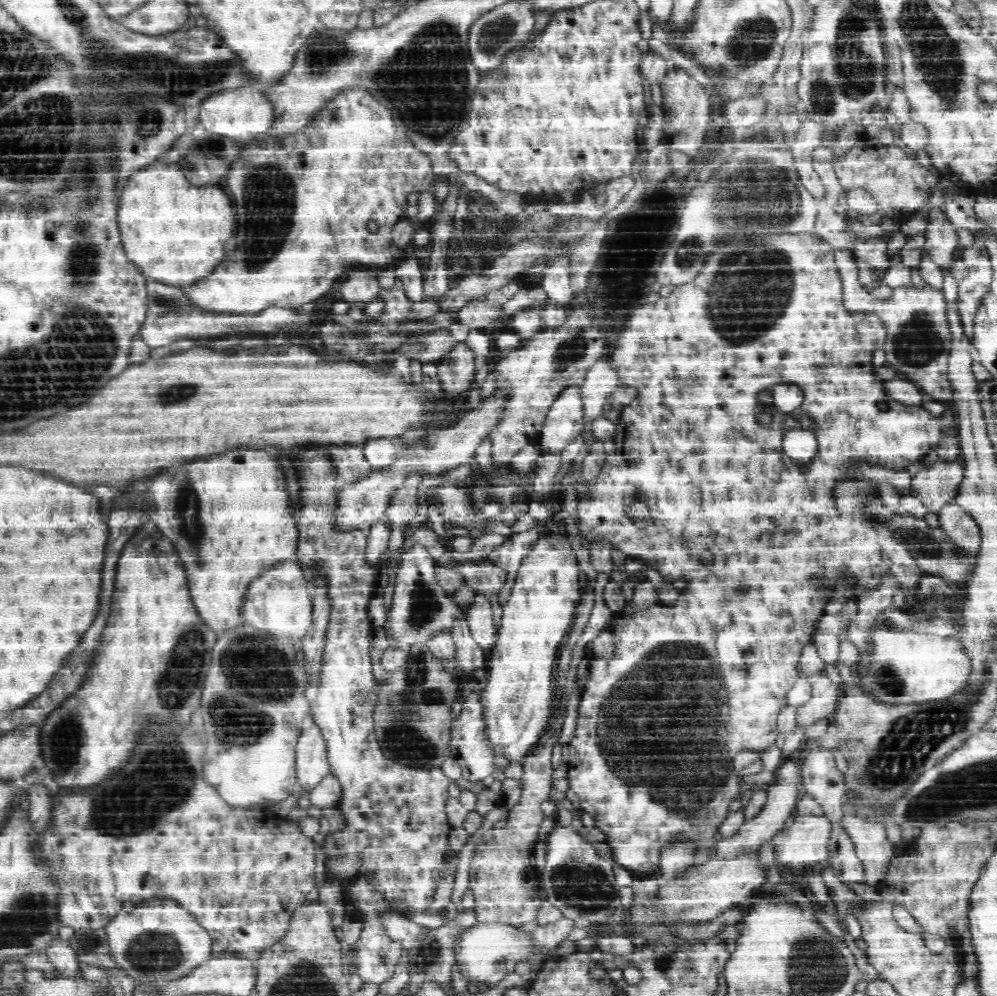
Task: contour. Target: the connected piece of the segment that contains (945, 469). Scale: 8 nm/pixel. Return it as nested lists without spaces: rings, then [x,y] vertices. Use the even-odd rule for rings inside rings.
[[[942,461],[911,476],[909,487],[929,513],[937,513],[949,504],[956,503],[963,478],[964,471],[960,464]]]

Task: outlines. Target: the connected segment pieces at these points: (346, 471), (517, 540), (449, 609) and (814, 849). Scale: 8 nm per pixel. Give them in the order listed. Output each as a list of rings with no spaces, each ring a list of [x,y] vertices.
[[[365,443],[356,444],[356,446],[330,446],[328,448],[328,454],[332,454],[332,460],[336,462],[337,474],[340,474],[340,478],[344,482],[356,482],[356,480],[362,480],[366,478],[368,474],[374,472],[372,465],[368,462],[365,457],[364,448]]]
[[[535,528],[526,532],[514,534],[514,538],[510,538],[506,544],[494,547],[494,552],[490,552],[486,560],[491,563],[502,566],[506,569],[507,580],[501,589],[498,601],[502,608],[506,604],[506,600],[512,594],[514,584],[516,583],[516,573],[521,565],[522,560],[532,552],[532,549],[538,540],[542,537],[542,533],[536,531]]]
[[[419,544],[406,551],[398,561],[394,594],[388,598],[390,610],[383,629],[386,632],[386,650],[398,650],[414,644],[427,644],[440,630],[450,630],[457,608],[447,597],[446,591],[436,578],[436,562]]]
[[[824,814],[820,816],[796,816],[791,826],[782,829],[771,840],[771,844],[774,846],[774,862],[778,862],[776,864],[778,868],[788,868],[788,870],[809,868],[821,863],[829,854],[828,843],[834,832],[831,820],[826,818]]]

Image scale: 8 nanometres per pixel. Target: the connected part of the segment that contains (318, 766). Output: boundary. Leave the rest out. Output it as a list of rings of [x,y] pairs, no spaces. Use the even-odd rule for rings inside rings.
[[[316,726],[302,731],[296,747],[296,784],[310,790],[328,775],[330,775],[330,765],[321,731]]]

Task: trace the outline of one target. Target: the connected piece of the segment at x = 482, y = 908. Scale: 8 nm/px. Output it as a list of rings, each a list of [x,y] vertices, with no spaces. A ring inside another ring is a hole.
[[[564,636],[564,643],[560,649],[558,659],[558,683],[561,688],[560,705],[558,705],[557,716],[550,719],[550,728],[553,730],[551,736],[546,737],[543,745],[535,748],[532,754],[523,760],[523,775],[521,782],[523,789],[520,793],[518,803],[509,810],[507,823],[504,828],[492,827],[482,832],[476,841],[473,851],[471,867],[469,869],[469,886],[475,896],[477,920],[488,922],[488,920],[498,920],[498,922],[509,922],[509,924],[520,925],[536,919],[538,910],[542,906],[539,899],[540,892],[539,877],[540,873],[530,864],[530,855],[534,846],[538,842],[538,830],[544,822],[544,813],[540,809],[540,804],[544,800],[549,800],[551,790],[552,765],[550,758],[554,743],[557,742],[564,724],[566,707],[568,704],[565,693],[565,684],[569,663],[572,660],[573,649],[576,644],[567,642],[568,636]]]

